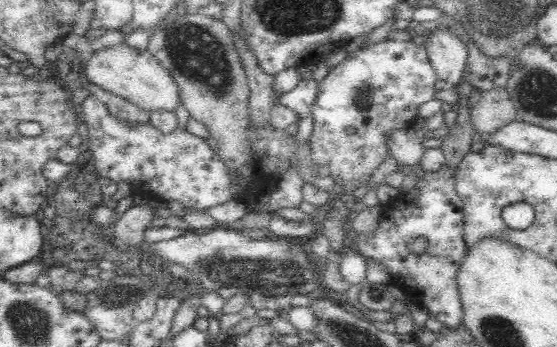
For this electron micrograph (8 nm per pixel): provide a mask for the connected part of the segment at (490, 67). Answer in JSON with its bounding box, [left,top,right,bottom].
[457,38,512,93]

